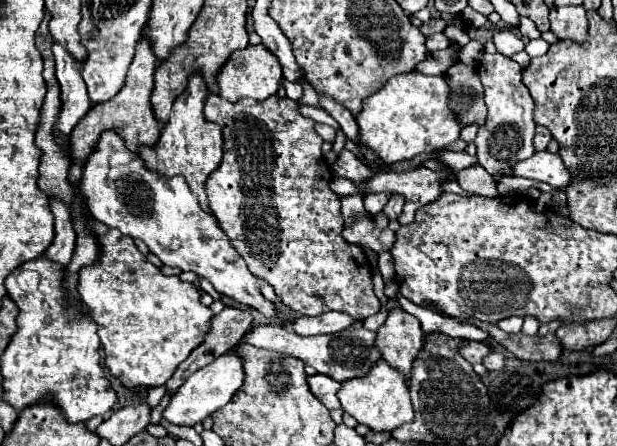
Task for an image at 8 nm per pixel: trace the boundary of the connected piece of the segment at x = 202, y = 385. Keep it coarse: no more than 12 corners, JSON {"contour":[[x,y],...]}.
{"contour":[[227,351],[195,371],[163,417],[193,427],[243,385],[243,359]]}

